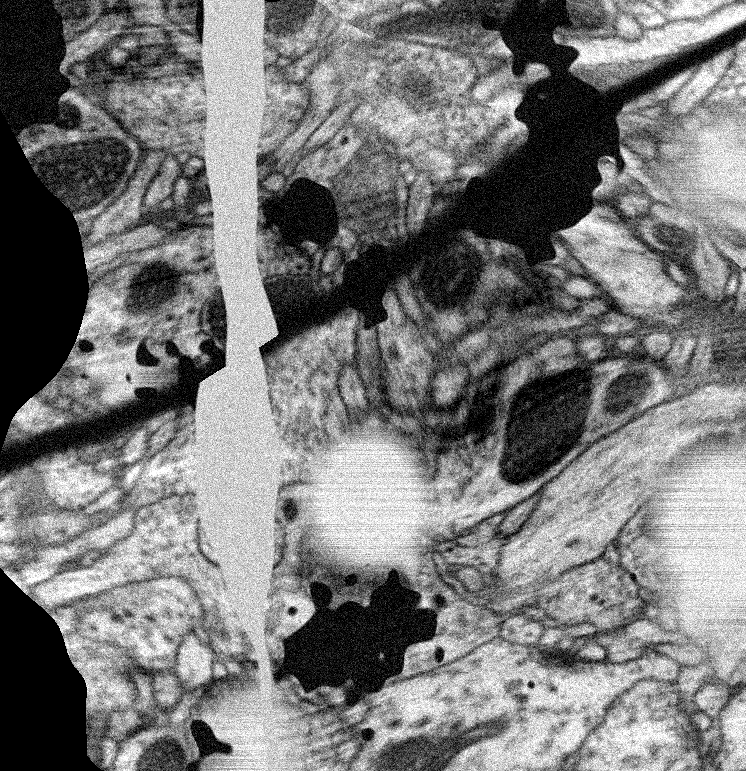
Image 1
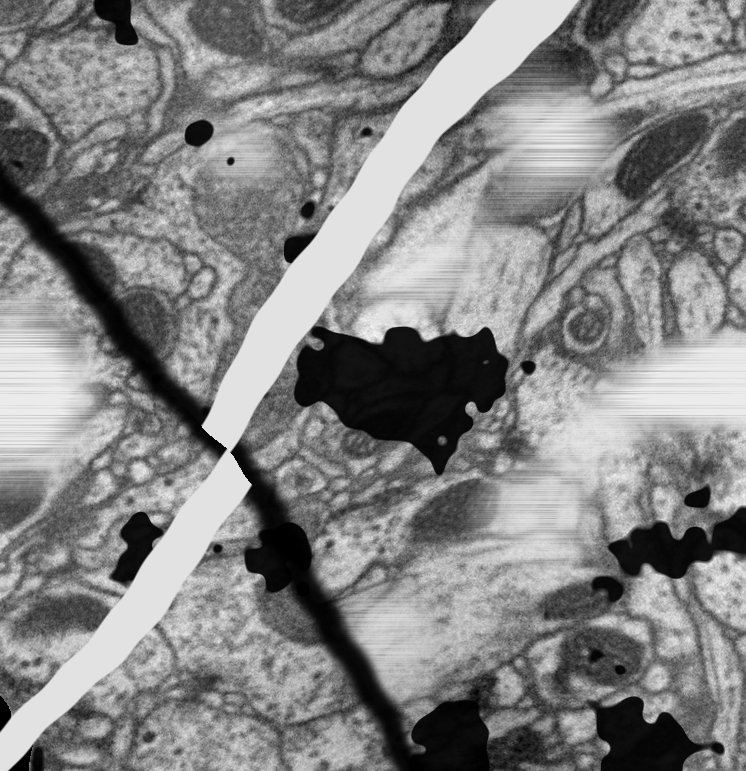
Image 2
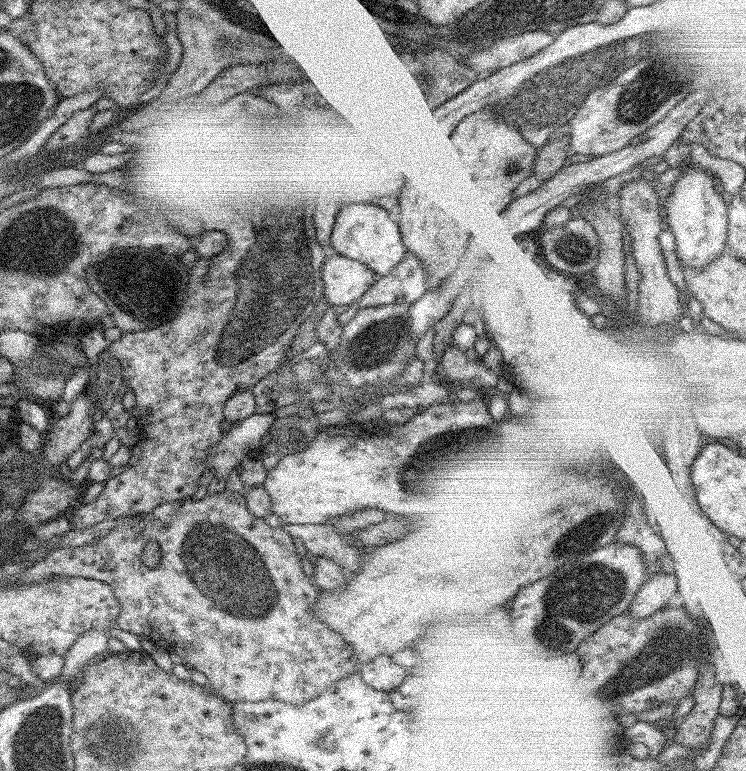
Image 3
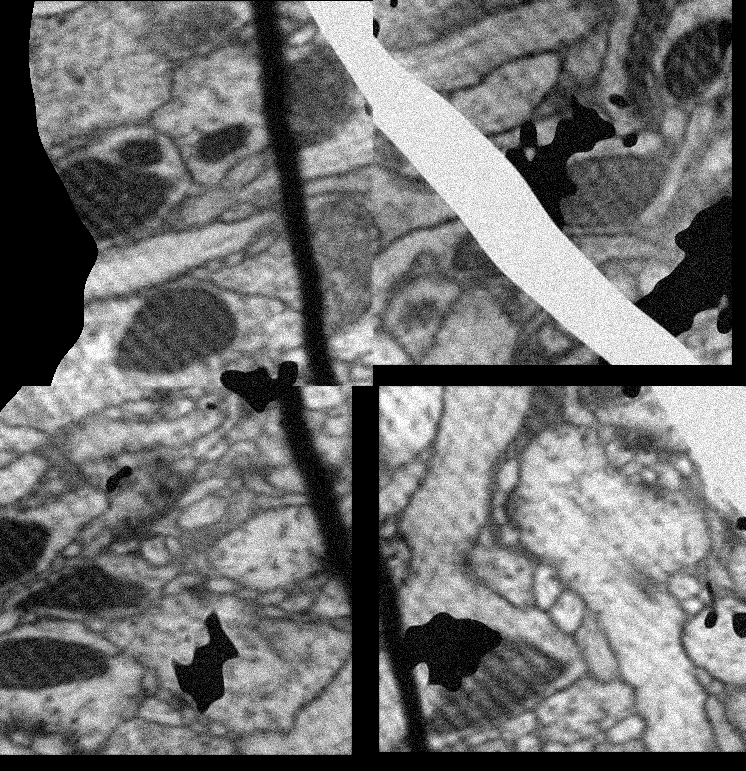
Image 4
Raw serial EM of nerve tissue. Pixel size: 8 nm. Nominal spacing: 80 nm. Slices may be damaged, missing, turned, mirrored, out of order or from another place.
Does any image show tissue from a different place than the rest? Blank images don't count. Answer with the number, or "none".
none

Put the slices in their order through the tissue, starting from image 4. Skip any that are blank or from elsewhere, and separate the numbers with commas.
4, 2, 3, 1

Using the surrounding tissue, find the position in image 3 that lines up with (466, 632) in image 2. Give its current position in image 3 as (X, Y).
(467, 588)

